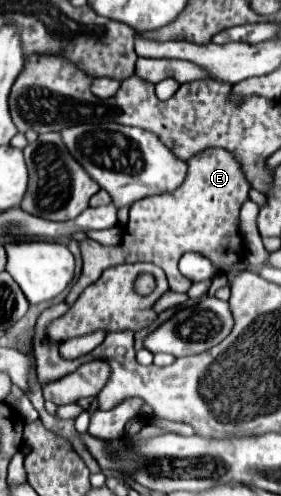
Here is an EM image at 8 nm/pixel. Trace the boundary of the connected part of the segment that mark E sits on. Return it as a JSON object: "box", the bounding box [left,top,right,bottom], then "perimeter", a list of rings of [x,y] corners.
{"box":[65,148,251,304],"perimeter":[[[207,148],[191,156],[187,166],[189,170],[185,182],[179,188],[173,192],[147,196],[131,206],[131,218],[119,246],[101,246],[89,238],[81,242],[83,272],[77,284],[73,284],[65,300],[67,304],[73,304],[77,296],[91,282],[95,282],[105,268],[115,264],[153,262],[165,270],[171,290],[187,292],[191,280],[187,280],[177,268],[177,262],[185,252],[197,250],[199,254],[211,258],[219,272],[225,272],[229,264],[243,256],[243,238],[239,232],[235,232],[235,220],[239,220],[239,208],[249,198],[251,186],[247,184],[239,162],[223,148]]]}

